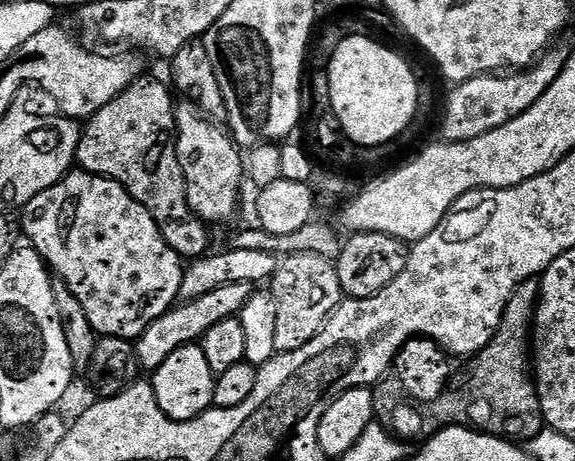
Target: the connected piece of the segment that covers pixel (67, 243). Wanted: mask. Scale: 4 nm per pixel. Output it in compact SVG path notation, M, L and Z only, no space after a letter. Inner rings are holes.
M74 170L59 184L36 194L20 212L22 231L29 247L42 255L47 268L57 279L68 282L68 290L76 294L88 322L92 322L99 337L115 336L131 342L148 330L156 318L179 303L180 282L184 260L164 242L152 214L124 190L116 181L90 172Z

